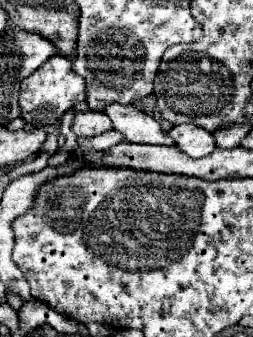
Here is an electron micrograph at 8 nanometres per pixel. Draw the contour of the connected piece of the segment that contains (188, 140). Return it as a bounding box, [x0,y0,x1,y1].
[168,124,216,158]

